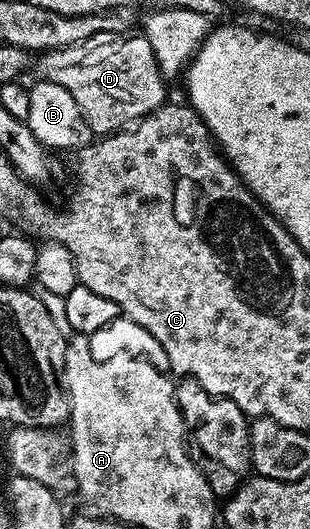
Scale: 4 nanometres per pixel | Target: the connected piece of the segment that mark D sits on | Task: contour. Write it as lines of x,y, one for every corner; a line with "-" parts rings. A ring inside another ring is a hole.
99,33
74,46
46,49
36,58
36,76
71,91
71,99
86,113
95,135
116,133
166,104
167,79
161,74
155,51
151,51
151,43
144,35
133,36

